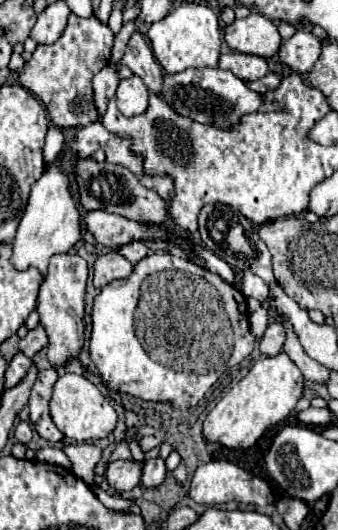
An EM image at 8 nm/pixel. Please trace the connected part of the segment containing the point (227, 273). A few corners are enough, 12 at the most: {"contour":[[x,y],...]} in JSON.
{"contour":[[194,243],[204,257],[206,269],[226,282],[234,283],[234,272],[228,263]]}

